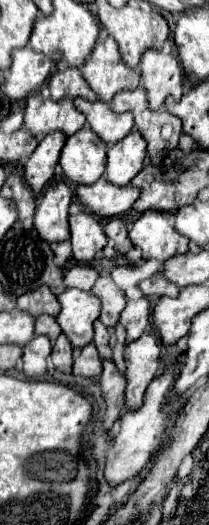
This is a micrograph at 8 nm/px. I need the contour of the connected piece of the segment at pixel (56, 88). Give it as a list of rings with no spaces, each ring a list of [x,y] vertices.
[[[66,68],[62,72],[52,74],[48,80],[48,88],[50,88],[52,100],[60,100],[64,96],[70,96],[70,100],[74,100],[78,96],[86,98],[86,100],[96,100],[96,94],[86,84],[86,80],[82,78],[78,68]]]

